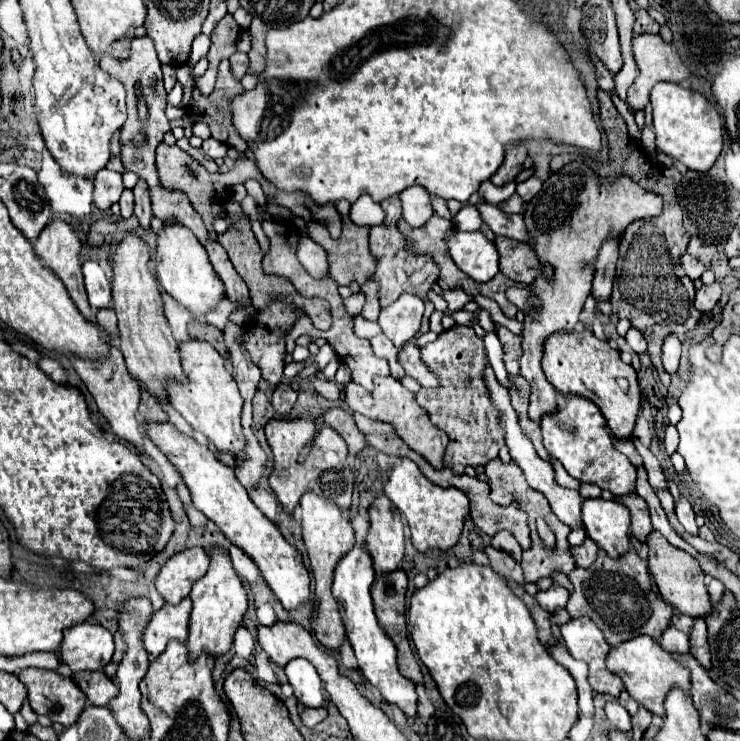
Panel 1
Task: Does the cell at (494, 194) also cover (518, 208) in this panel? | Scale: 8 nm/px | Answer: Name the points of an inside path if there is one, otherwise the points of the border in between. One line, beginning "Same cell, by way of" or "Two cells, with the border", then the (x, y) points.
Two cells, with the border (498, 205), (500, 202), (504, 202), (504, 200), (507, 200), (508, 198), (510, 198), (510, 196), (512, 196), (512, 194), (516, 193)

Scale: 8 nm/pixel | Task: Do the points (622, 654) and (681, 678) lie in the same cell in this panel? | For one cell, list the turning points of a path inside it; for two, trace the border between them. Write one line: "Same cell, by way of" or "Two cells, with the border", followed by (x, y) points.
Same cell, by way of (649, 664)

